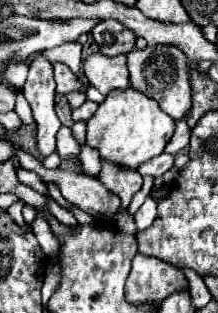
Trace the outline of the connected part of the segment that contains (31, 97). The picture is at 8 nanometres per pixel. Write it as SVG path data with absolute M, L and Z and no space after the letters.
M37 56L29 64L27 82L23 86L23 96L33 110L39 136L39 152L49 156L55 152L55 134L61 128L61 122L55 114L55 80L53 64L45 56Z

